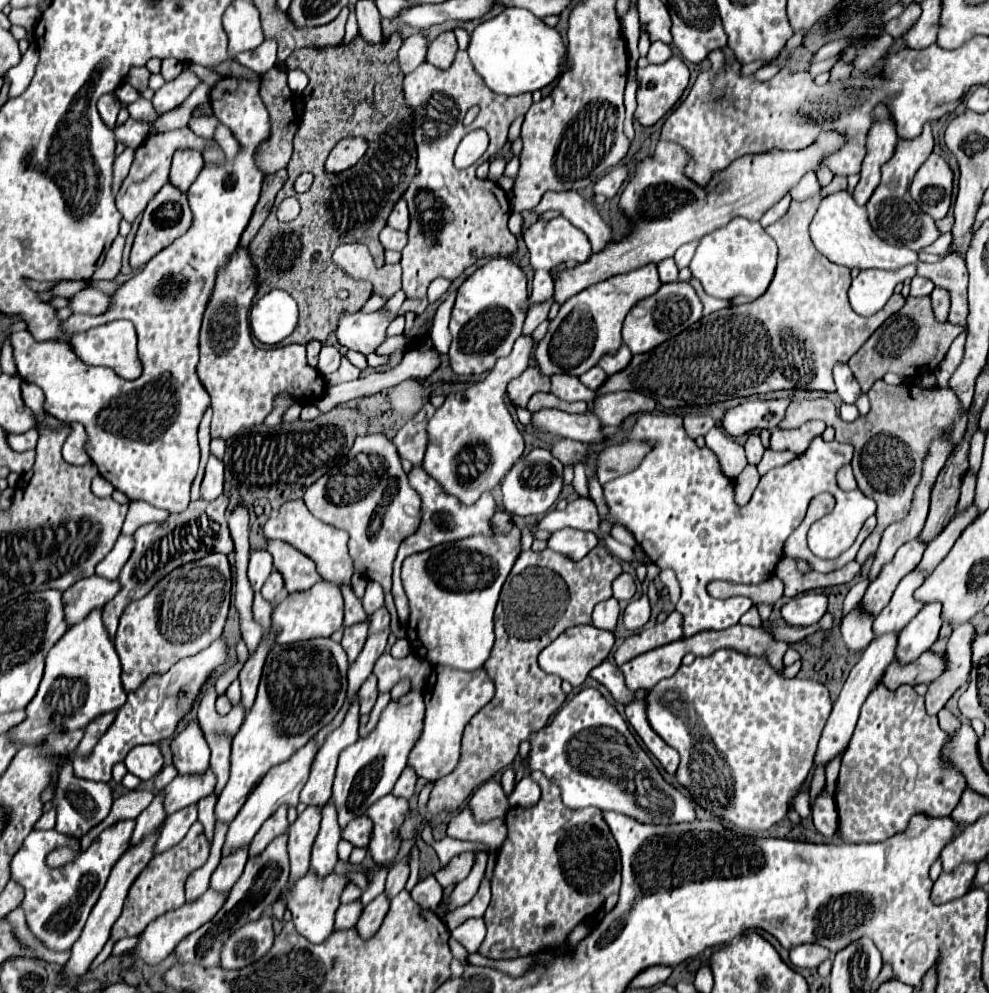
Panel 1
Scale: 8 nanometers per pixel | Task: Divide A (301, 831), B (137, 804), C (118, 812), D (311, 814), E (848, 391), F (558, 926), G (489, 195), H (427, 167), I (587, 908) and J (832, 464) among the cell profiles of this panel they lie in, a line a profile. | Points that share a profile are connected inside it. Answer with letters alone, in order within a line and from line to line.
A D
B C
E
F I
G H
J

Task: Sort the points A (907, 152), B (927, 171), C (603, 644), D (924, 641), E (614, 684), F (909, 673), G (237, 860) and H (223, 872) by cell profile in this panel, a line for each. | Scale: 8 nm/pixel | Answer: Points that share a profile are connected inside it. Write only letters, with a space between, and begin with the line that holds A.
A
B
C
D
E
F
G H

